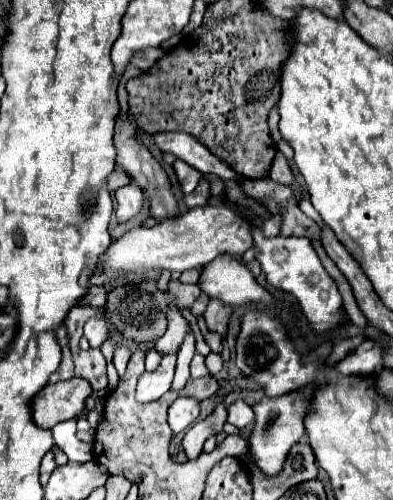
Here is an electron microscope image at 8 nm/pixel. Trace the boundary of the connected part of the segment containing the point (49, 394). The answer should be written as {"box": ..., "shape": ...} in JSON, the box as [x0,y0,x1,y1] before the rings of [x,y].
{"box":[31,377,91,429],"shape":[[[79,377],[57,381],[55,385],[45,385],[31,399],[33,423],[41,429],[53,429],[57,423],[81,415],[89,393],[91,385]]]}

